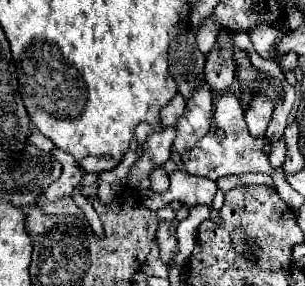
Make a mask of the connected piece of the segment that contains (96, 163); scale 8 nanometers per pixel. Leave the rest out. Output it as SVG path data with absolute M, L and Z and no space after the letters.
M83 158L81 162L79 162L79 168L83 168L85 170L85 174L89 174L89 172L103 172L103 170L111 170L111 168L115 168L117 164L113 164L113 162L109 162L109 158Z

